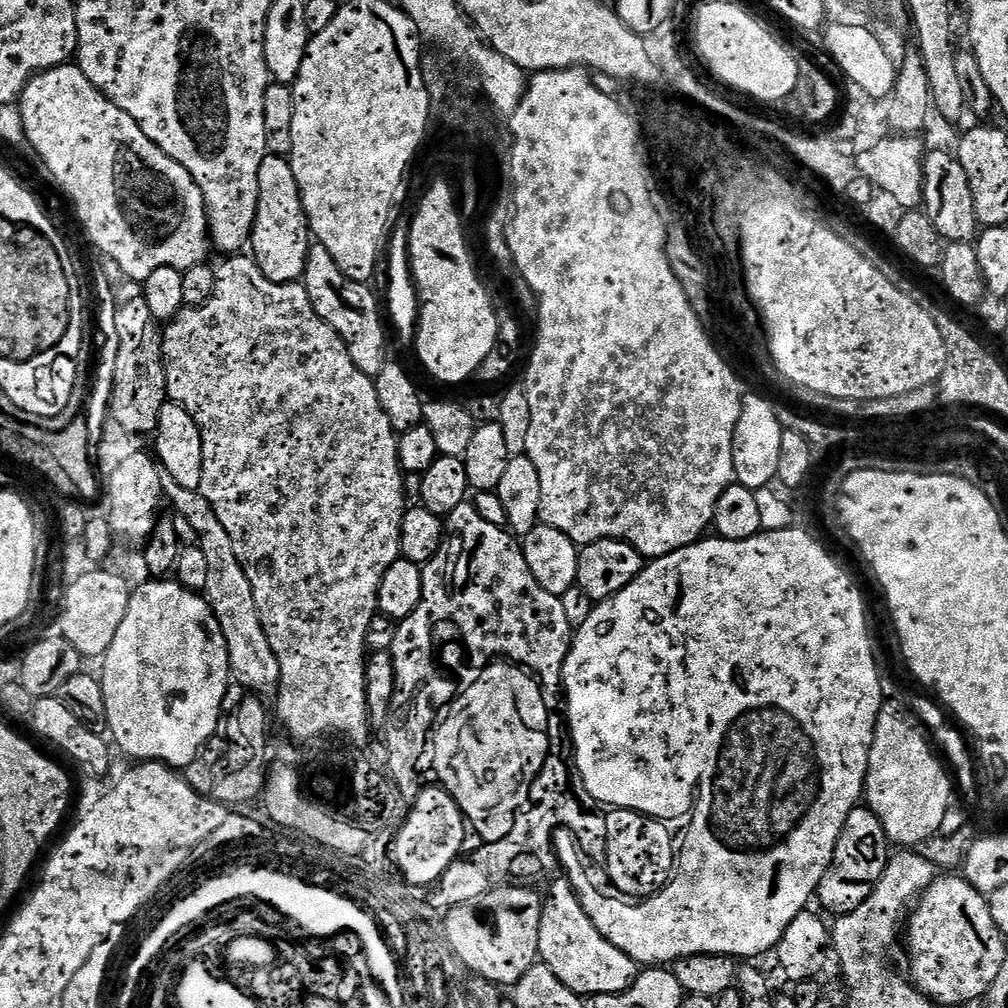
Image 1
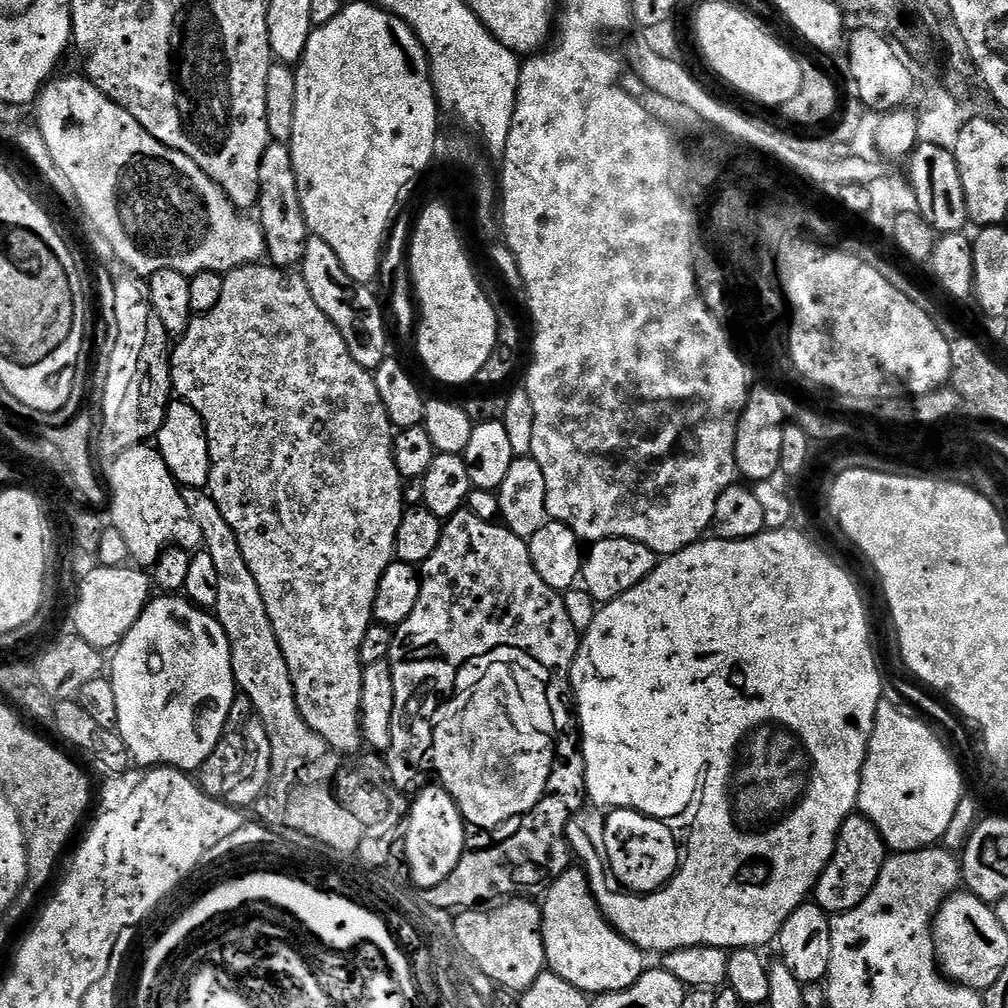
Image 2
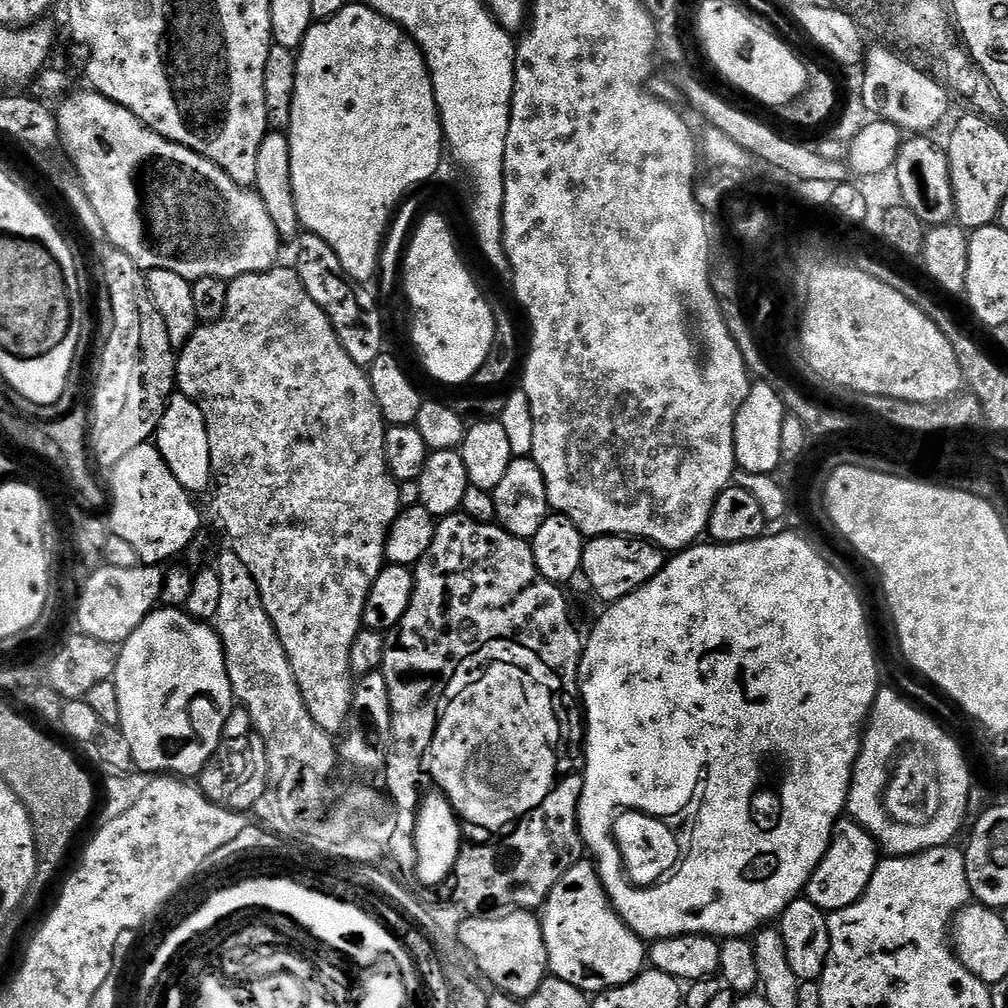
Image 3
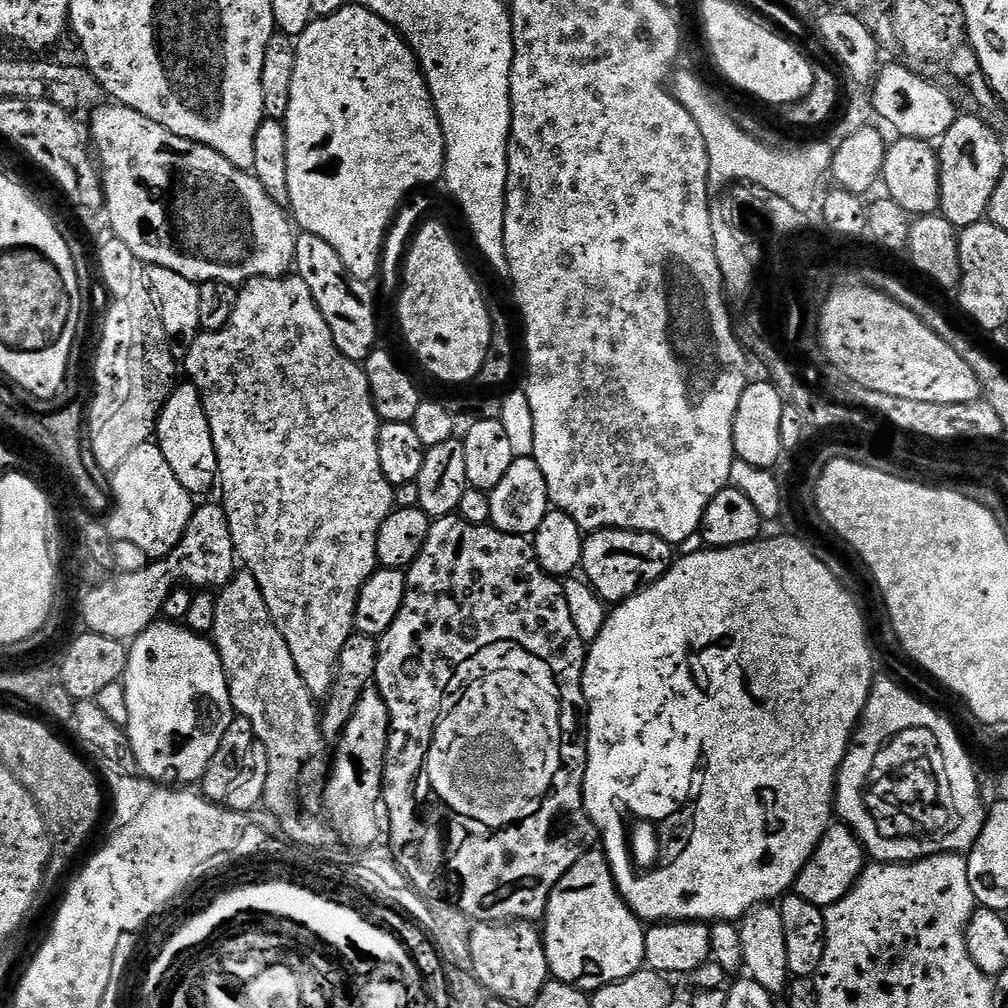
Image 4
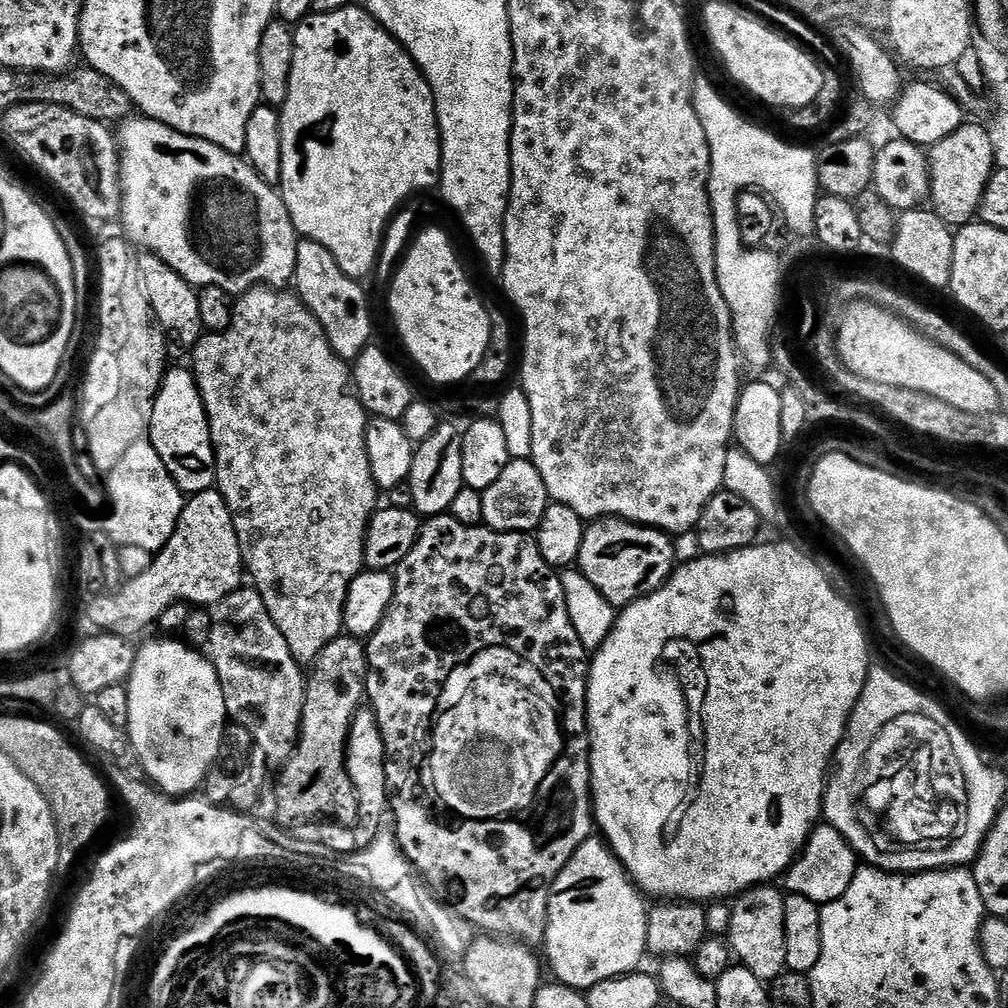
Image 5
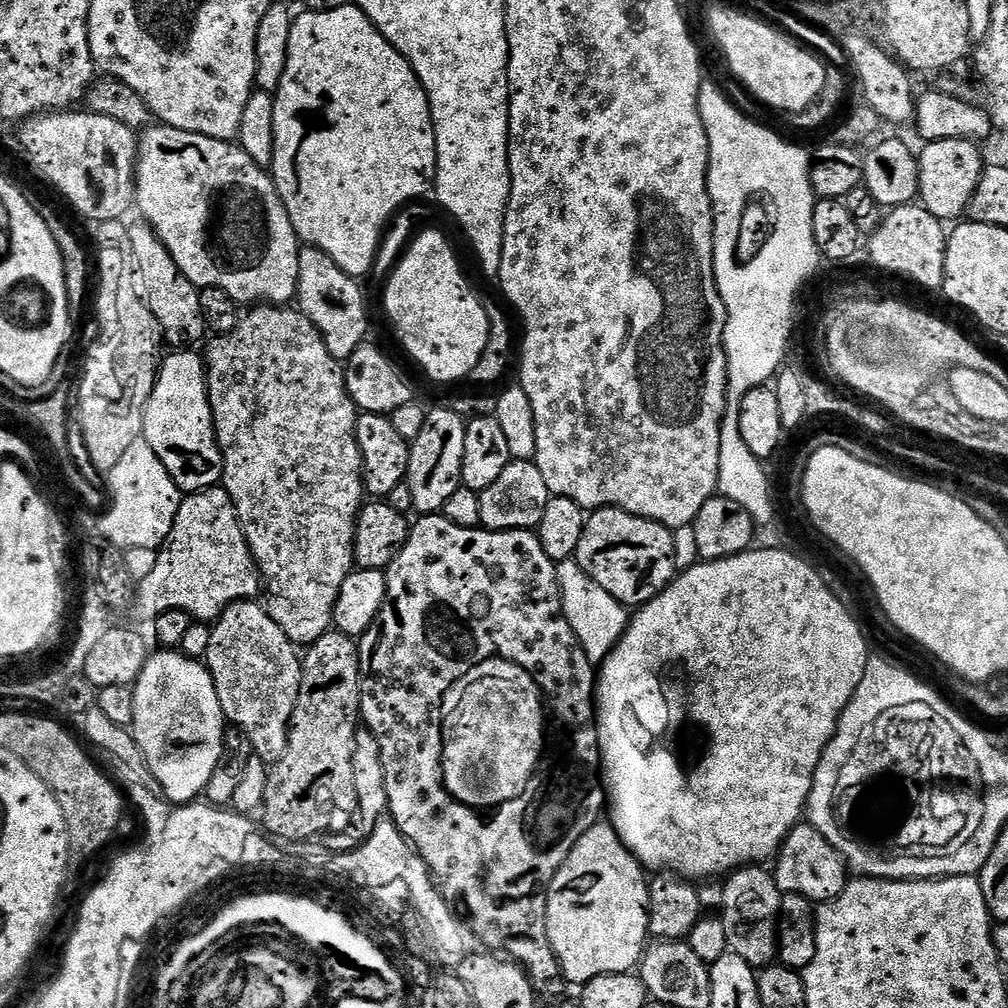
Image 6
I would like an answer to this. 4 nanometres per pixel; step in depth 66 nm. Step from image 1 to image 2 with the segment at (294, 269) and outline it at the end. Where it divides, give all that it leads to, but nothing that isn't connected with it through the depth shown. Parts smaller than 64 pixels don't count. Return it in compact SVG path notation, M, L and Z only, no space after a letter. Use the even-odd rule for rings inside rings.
M269 143L266 154L262 154L258 182L260 183L258 223L264 235L264 251L267 259L277 268L295 269L301 258L304 257L304 247L310 233L308 223L302 214L302 202L298 194L298 178L294 174L292 150L289 145Z

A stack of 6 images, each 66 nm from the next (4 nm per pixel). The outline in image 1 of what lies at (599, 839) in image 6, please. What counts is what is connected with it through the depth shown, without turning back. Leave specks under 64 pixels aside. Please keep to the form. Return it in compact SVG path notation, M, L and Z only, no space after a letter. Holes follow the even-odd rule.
M566 878L551 881L548 896L544 900L542 910L542 926L538 930L539 959L571 991L581 998L625 992L638 975L638 966L618 946L606 942L590 922L590 914L582 910L582 902L572 889L572 883Z

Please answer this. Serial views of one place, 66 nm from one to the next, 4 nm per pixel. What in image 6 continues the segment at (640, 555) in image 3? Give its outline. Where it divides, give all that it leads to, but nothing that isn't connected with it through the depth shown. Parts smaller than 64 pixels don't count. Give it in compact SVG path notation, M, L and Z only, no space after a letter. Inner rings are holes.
M597 508L585 519L582 542L578 542L574 560L586 575L594 578L594 582L598 582L602 590L606 590L606 594L610 594L618 603L625 606L649 604L678 575L673 529L662 526L650 518L630 514L621 508Z

